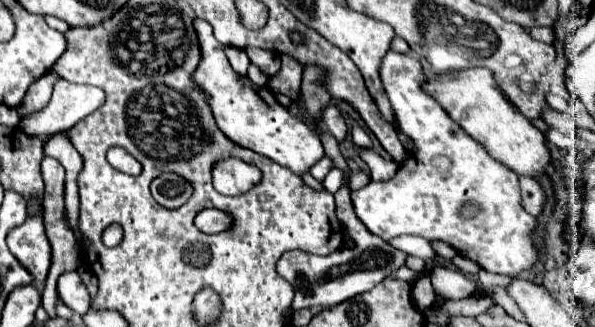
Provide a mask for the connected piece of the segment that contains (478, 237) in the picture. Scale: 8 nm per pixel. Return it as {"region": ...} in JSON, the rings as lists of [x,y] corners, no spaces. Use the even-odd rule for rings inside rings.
{"region":[[[388,50],[380,64],[380,80],[400,128],[414,140],[416,150],[392,180],[370,182],[368,186],[352,192],[352,206],[360,222],[382,240],[390,240],[400,234],[442,240],[494,274],[514,276],[532,268],[538,258],[534,242],[530,240],[536,218],[520,206],[518,176],[492,158],[482,144],[450,120],[440,104],[420,88],[426,74],[414,56]],[[434,156],[448,156],[452,160],[452,168],[440,172],[432,164]],[[468,200],[480,204],[480,214],[464,220],[460,216],[460,206]]]}

